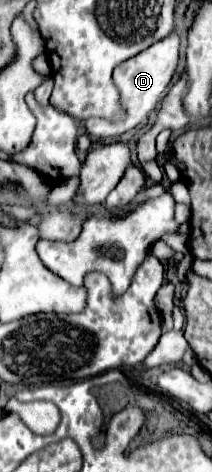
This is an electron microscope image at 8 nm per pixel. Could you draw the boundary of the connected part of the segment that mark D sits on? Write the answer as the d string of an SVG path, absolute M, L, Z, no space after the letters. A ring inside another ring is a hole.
M172 30L172 34L168 34L168 38L162 38L160 42L152 44L148 50L144 50L144 52L136 54L134 58L130 58L128 62L122 62L120 66L116 66L114 84L120 90L128 116L124 122L106 122L102 118L88 118L88 134L96 136L96 138L108 138L108 136L124 134L124 132L134 130L136 126L144 124L148 120L150 112L160 104L162 96L168 92L170 80L178 66L178 58L180 58L180 36L176 34L176 30Z

